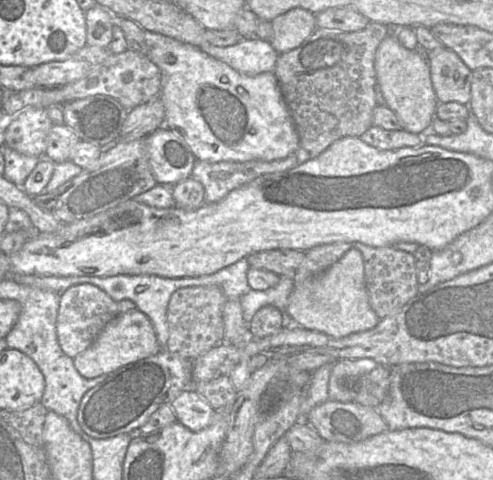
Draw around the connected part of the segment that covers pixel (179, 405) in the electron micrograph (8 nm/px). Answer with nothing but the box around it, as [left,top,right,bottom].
[172,389,216,432]

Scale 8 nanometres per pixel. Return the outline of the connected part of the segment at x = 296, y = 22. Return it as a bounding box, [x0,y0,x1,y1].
[271,8,316,54]

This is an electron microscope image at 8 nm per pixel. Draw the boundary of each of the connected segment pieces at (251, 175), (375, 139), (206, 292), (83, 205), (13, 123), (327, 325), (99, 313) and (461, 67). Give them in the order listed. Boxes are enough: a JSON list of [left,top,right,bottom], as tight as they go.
[[191,153,298,203],[360,126,424,150],[165,286,228,359],[35,139,158,224],[1,108,52,158],[287,249,381,338],[57,284,119,358],[429,47,472,105]]

